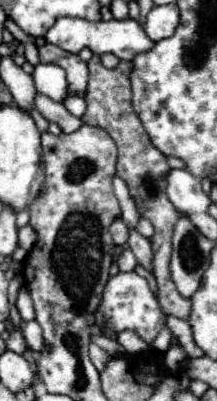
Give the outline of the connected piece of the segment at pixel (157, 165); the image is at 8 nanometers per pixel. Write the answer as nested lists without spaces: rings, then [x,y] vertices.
[[[92,56],[88,62],[90,68],[90,80],[86,90],[86,112],[80,118],[84,124],[98,126],[106,130],[116,146],[118,146],[118,176],[126,182],[136,206],[138,214],[142,218],[148,218],[154,226],[154,236],[150,238],[154,248],[154,278],[158,282],[158,302],[162,306],[164,314],[172,314],[178,318],[188,320],[192,304],[188,298],[182,298],[170,278],[170,252],[172,252],[172,230],[176,220],[180,218],[178,210],[172,206],[172,202],[166,196],[166,174],[170,172],[170,166],[166,162],[166,156],[150,142],[142,122],[138,120],[136,112],[132,110],[132,88],[130,88],[130,62],[120,62],[116,68],[108,70],[100,64],[100,56]]]

